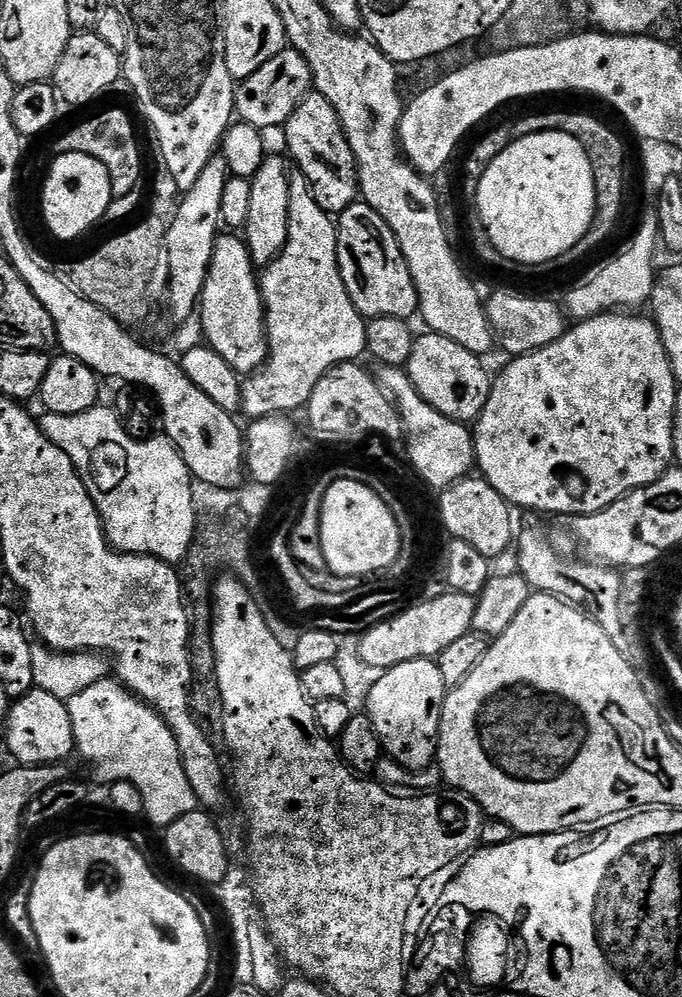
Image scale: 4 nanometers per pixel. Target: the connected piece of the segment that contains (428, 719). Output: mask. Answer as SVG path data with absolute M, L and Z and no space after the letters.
M432 658L411 660L381 671L377 676L380 677L368 692L366 715L374 722L383 751L412 772L433 767L446 695L439 663Z

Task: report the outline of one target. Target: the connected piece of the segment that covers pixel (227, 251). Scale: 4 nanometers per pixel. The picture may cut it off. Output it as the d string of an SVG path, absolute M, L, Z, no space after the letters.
M221 234L216 237L214 258L210 262L208 277L200 295L198 309L202 316L202 328L207 347L217 352L225 362L239 374L260 371L268 361L268 330L264 319L264 295L260 293L258 269L252 263L252 255L247 244L236 234Z

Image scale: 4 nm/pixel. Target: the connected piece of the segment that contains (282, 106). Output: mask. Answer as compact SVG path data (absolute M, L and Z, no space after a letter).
M286 46L266 66L254 70L250 78L239 81L236 90L235 115L241 121L261 130L279 129L288 123L288 119L298 110L298 106L313 91L312 71L302 58L302 54L291 46Z

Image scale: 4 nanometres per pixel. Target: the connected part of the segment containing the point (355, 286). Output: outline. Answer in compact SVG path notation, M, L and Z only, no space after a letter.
M357 202L339 213L335 225L336 253L342 282L361 316L411 321L420 310L418 290L414 286L414 278L410 278L398 238L394 238L394 230L390 230L382 214L368 204Z

